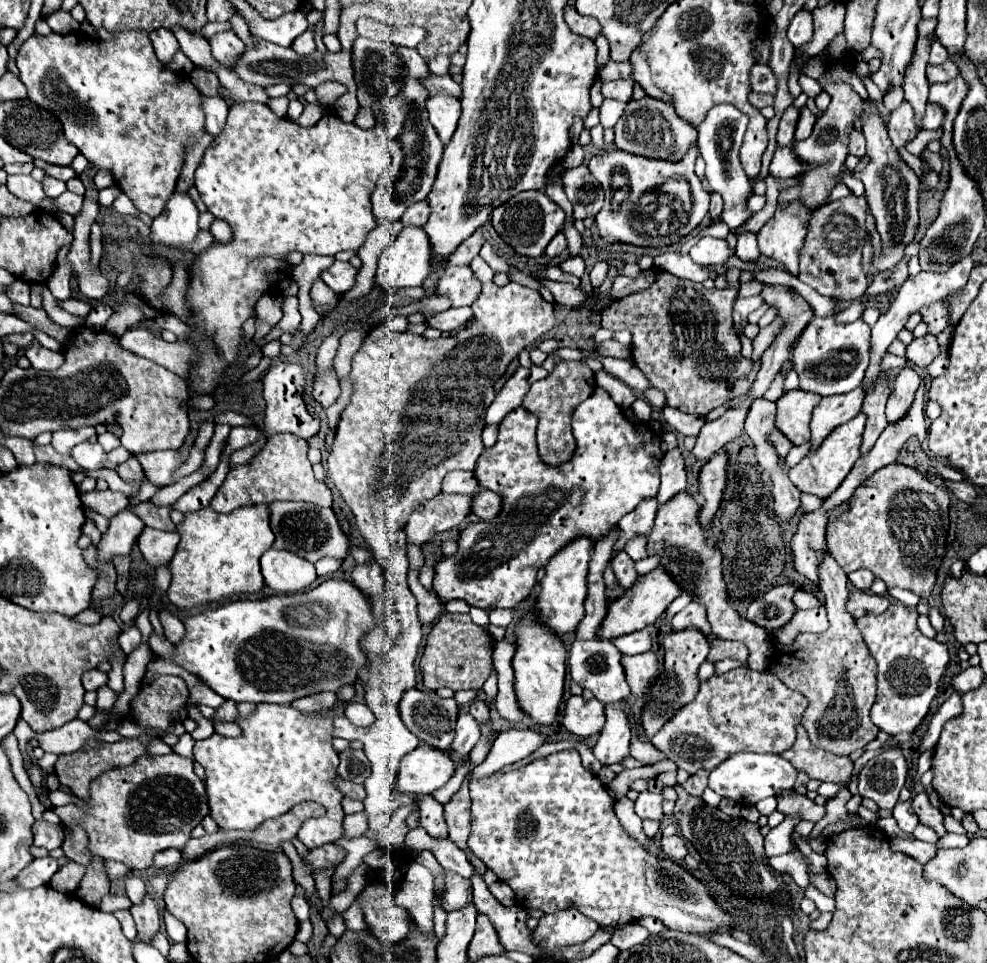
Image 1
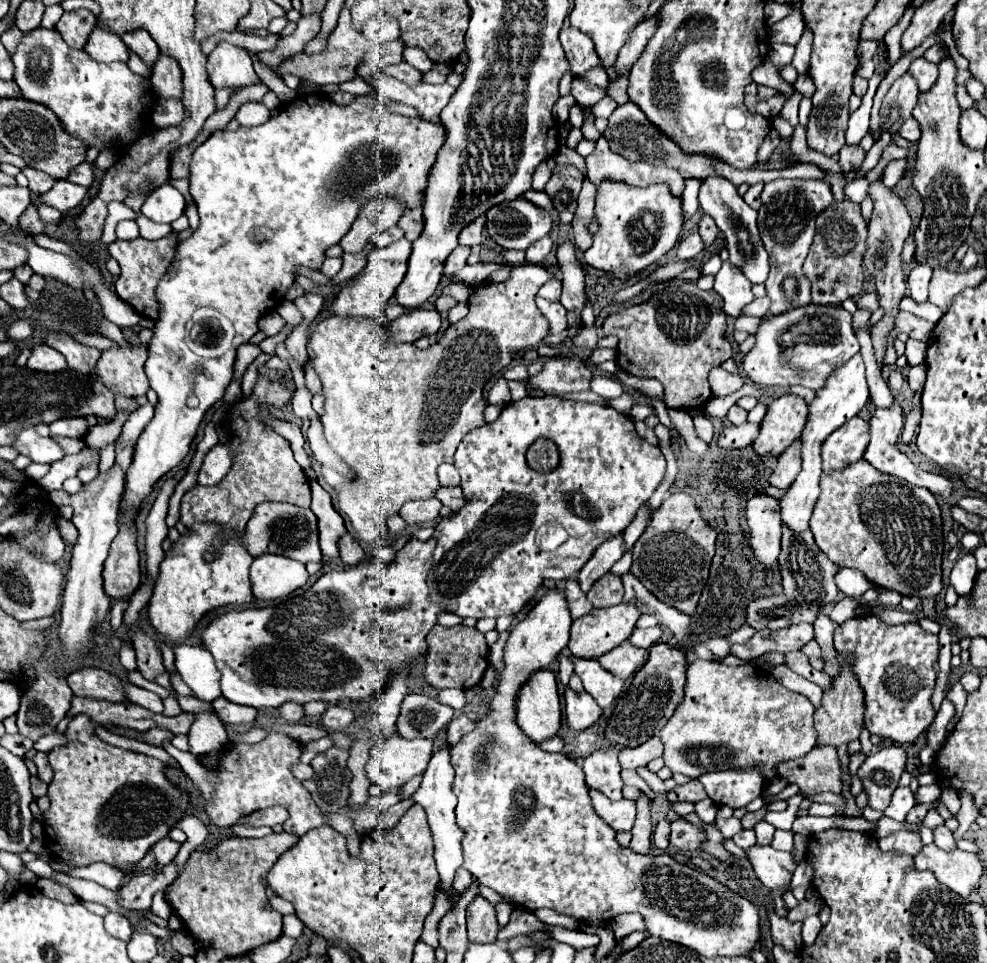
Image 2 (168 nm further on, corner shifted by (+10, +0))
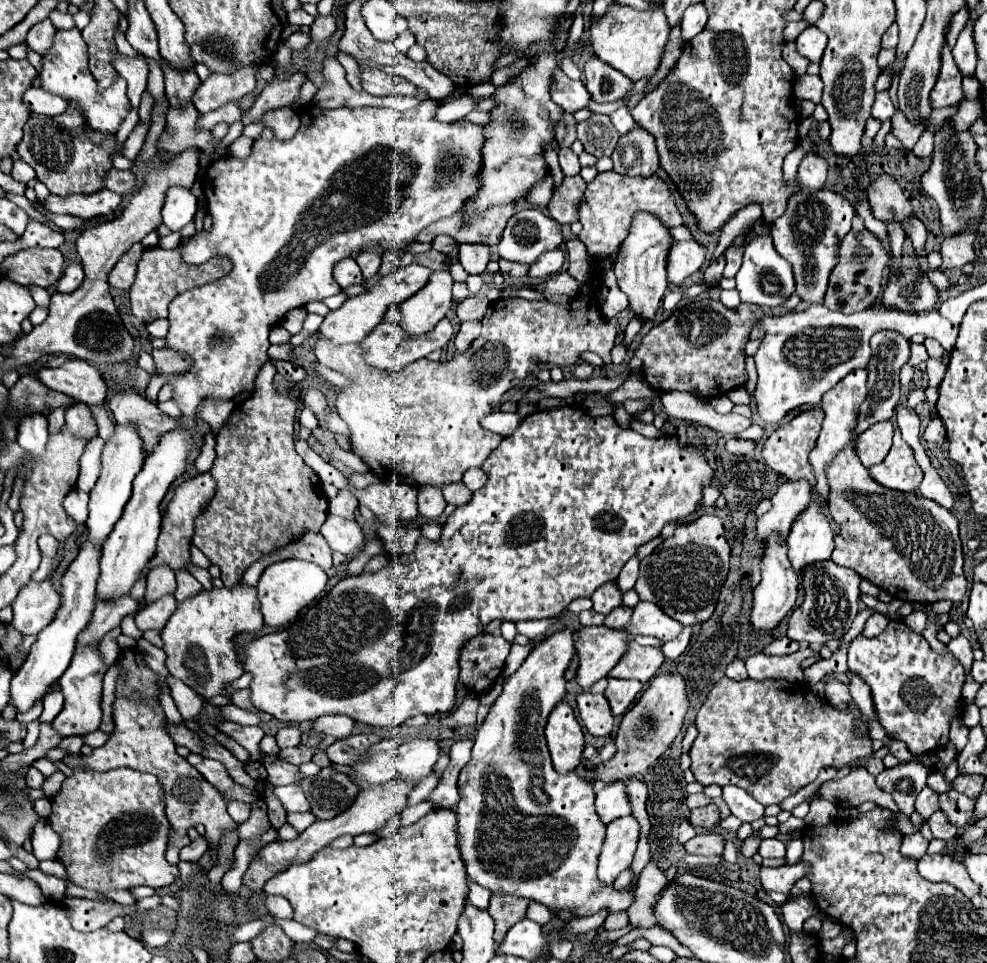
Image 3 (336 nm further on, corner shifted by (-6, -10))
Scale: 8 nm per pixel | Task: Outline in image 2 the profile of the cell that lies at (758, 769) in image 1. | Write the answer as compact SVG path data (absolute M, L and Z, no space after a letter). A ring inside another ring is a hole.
M754 768L708 772L698 780L704 784L714 804L730 806L732 810L746 808L746 804L760 796L764 788L764 778Z

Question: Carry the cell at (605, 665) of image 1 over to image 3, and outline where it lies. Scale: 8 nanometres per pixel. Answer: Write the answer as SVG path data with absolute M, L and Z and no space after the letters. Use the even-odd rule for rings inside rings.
M608 678L608 686L604 690L604 696L610 702L612 714L614 716L622 716L630 704L638 698L642 690L642 684L638 680L616 680L616 678Z

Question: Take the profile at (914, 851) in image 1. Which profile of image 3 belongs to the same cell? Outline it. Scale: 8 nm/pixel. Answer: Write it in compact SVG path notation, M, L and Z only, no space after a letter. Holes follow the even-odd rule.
M916 832L916 834L904 836L900 850L902 850L904 856L910 856L910 858L920 860L926 854L926 848L928 848L928 840L920 832Z

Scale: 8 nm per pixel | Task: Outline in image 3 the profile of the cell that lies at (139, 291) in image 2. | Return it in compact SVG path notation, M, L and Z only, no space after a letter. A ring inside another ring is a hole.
M160 246L156 248L146 248L140 262L138 262L138 274L136 280L130 288L130 302L132 302L132 312L134 316L148 324L154 322L158 318L168 318L168 304L172 302L172 298L188 288L200 286L200 284L208 284L214 282L218 278L222 278L224 274L228 274L232 268L228 258L212 258L208 264L202 266L192 266L186 264L182 258L182 252L178 248L174 250L164 250Z

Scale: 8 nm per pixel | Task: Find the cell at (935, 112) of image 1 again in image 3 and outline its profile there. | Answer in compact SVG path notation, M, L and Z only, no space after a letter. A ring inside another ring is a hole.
M928 128L928 130L920 136L920 140L918 140L916 146L912 148L912 152L914 152L916 156L920 156L920 158L930 156L930 154L932 154L932 144L934 144L934 136L932 136L932 128Z

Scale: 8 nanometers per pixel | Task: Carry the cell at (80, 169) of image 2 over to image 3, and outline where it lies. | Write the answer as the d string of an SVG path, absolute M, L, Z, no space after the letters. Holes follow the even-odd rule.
M110 168L110 172L104 176L104 188L114 190L116 194L126 194L136 186L136 178L132 172Z

